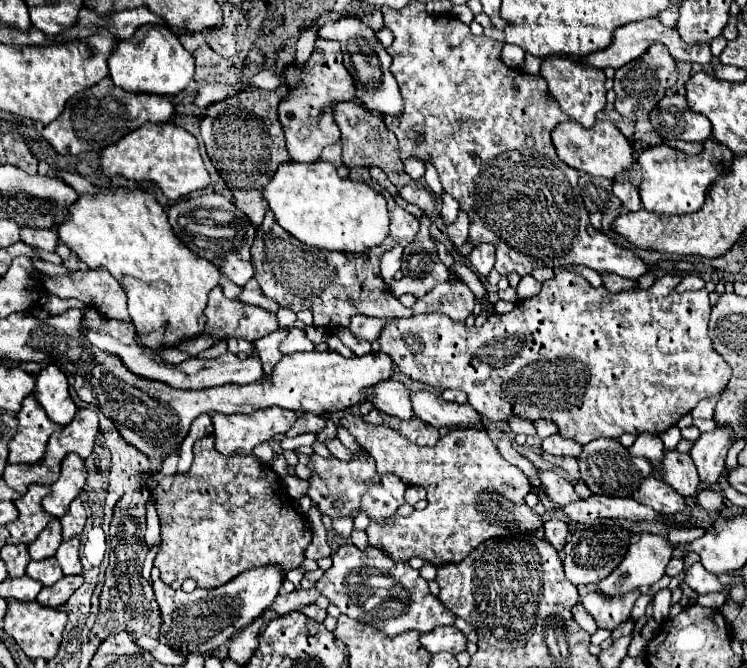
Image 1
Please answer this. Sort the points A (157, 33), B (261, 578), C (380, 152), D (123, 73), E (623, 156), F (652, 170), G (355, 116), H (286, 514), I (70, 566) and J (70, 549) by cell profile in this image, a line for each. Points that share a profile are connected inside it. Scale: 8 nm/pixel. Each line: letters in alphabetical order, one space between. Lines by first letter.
A D
B
C G
E
F
H
I J

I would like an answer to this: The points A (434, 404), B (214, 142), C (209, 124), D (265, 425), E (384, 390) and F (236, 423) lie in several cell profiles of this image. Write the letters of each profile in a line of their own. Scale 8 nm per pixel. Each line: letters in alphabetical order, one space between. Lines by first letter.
A
B C
D F
E

